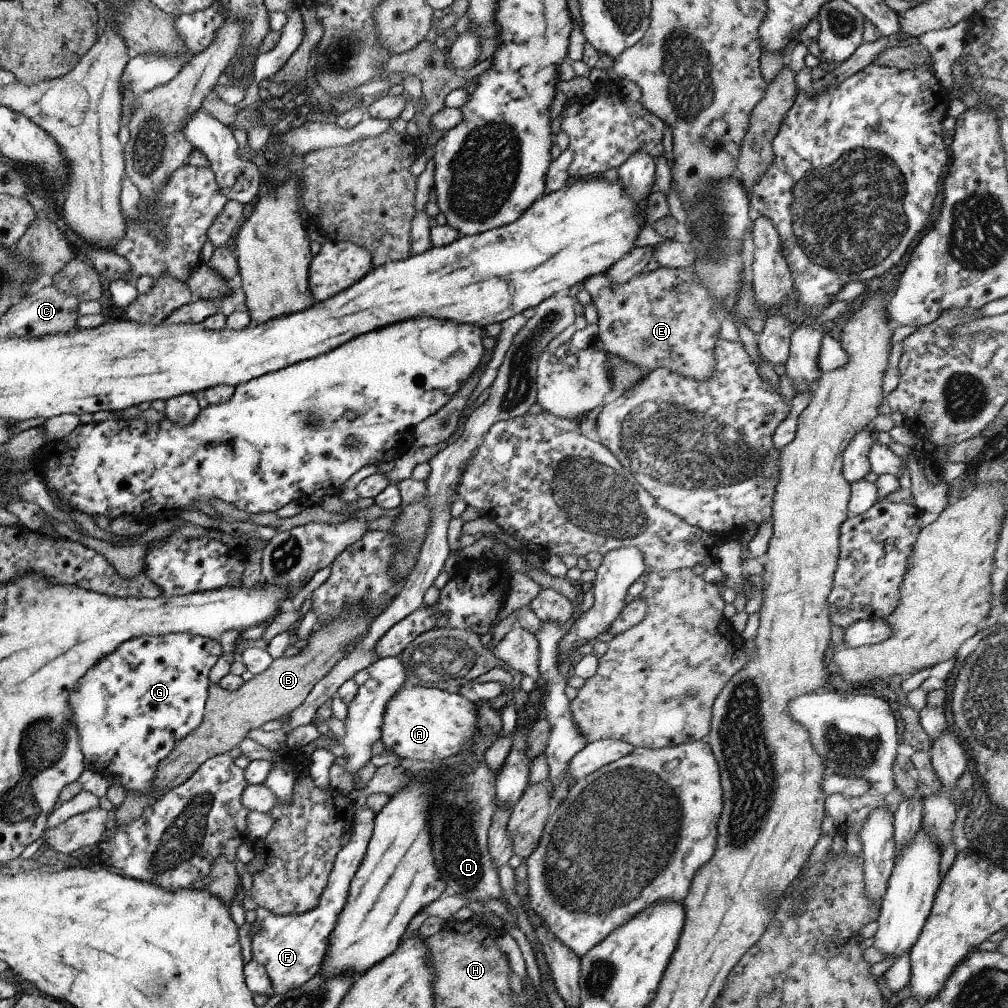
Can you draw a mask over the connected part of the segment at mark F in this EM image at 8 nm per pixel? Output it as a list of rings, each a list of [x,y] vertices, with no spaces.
[[[366,805],[355,811],[352,828],[348,832],[349,840],[336,854],[325,890],[321,893],[321,898],[313,910],[303,914],[288,914],[287,916],[275,916],[273,912],[267,912],[261,907],[257,907],[254,911],[256,917],[255,924],[253,924],[253,934],[250,938],[251,958],[265,969],[265,974],[267,974],[271,988],[273,988],[273,996],[279,996],[287,990],[300,987],[301,984],[313,978],[319,970],[321,960],[325,956],[325,948],[327,948],[327,937],[335,926],[339,912],[343,910],[349,880],[353,878],[353,874],[355,874],[363,854],[365,854],[374,818],[375,812],[369,810]]]

